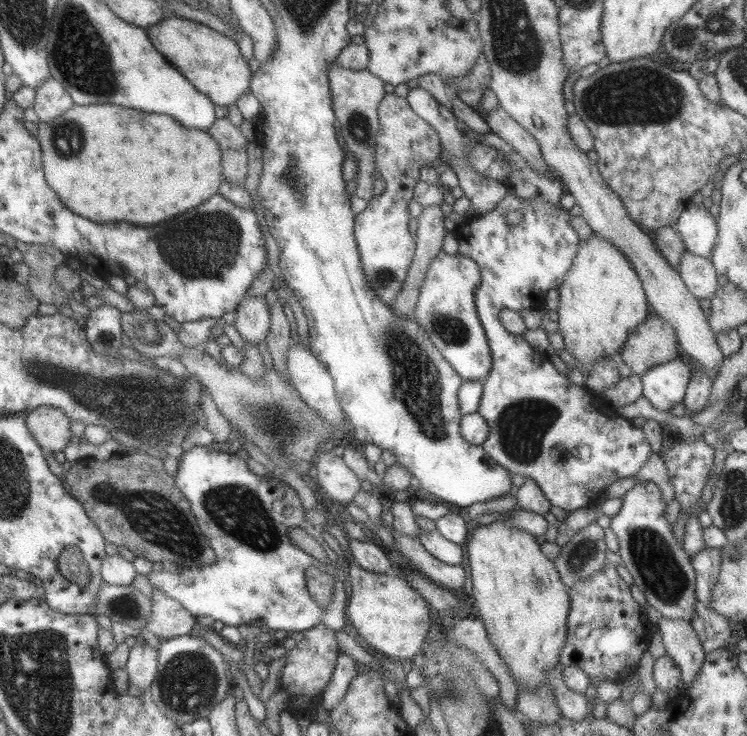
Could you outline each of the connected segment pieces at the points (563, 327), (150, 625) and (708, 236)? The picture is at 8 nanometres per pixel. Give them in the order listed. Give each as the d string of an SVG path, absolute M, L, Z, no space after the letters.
M591 234L587 240L579 242L573 264L565 274L563 283L556 288L558 292L556 332L563 339L563 349L577 361L578 375L589 374L591 366L600 358L617 357L630 332L641 324L645 315L652 312L640 282L627 259L623 257L623 253L619 253L619 250L603 237Z
M153 588L150 599L152 611L141 629L144 628L157 638L164 639L189 634L196 620L180 602Z
M688 202L673 226L690 254L709 259L717 241L717 224L708 212L707 203L694 206Z

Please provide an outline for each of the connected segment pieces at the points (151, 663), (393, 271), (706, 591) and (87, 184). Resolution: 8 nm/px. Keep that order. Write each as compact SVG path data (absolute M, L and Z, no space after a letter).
M138 639L129 649L123 668L127 671L129 684L139 690L148 689L158 666L158 654L154 648Z
M387 93L380 101L377 107L378 112L378 131L375 135L376 148L376 170L378 176L381 176L385 182L385 190L379 195L374 195L363 208L363 212L359 212L354 216L353 236L355 238L355 246L357 246L357 254L359 254L359 262L361 262L361 270L363 276L367 280L367 284L375 291L381 302L392 305L400 291L401 284L404 282L409 266L411 265L415 242L409 234L409 202L412 199L415 183L419 178L419 168L422 161L434 164L437 153L441 148L440 140L435 129L427 124L423 119L419 118L409 106L406 97L400 97L393 93Z
M705 547L701 552L690 556L690 561L696 574L696 600L709 607L712 586L716 583L719 570L720 548Z
M117 104L73 105L50 121L37 123L41 168L49 189L69 211L96 224L157 224L199 206L217 193L222 179L221 155L209 133L184 128L167 114L141 112Z

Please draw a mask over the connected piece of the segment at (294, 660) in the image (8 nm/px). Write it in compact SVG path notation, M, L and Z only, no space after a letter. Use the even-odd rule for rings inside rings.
M323 623L303 631L303 638L294 647L285 652L286 662L282 668L281 689L287 690L288 697L284 710L296 720L305 712L313 711L321 702L321 693L325 690L334 671L336 656L339 653L334 631Z

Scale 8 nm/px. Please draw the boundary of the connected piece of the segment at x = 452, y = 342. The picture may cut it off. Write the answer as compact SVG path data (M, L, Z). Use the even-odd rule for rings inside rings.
M440 251L427 266L412 317L463 381L484 380L492 363L489 344L475 312L473 295L479 283L480 273L473 260Z

